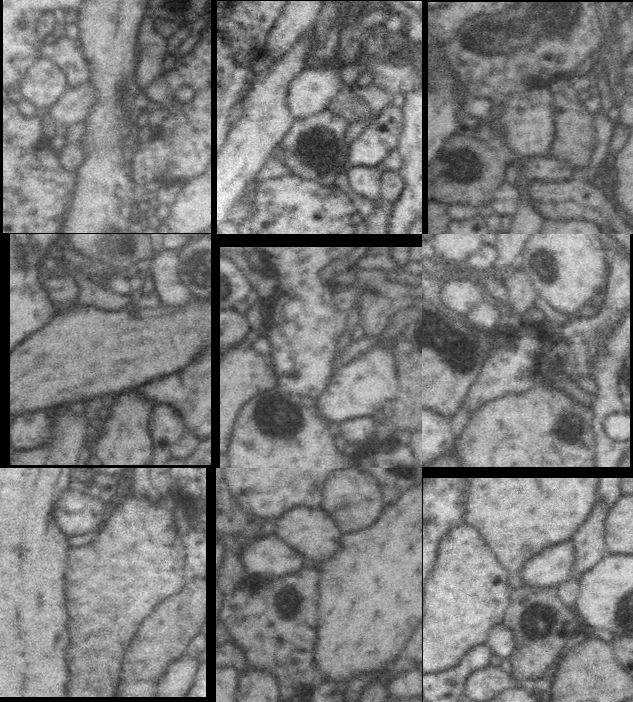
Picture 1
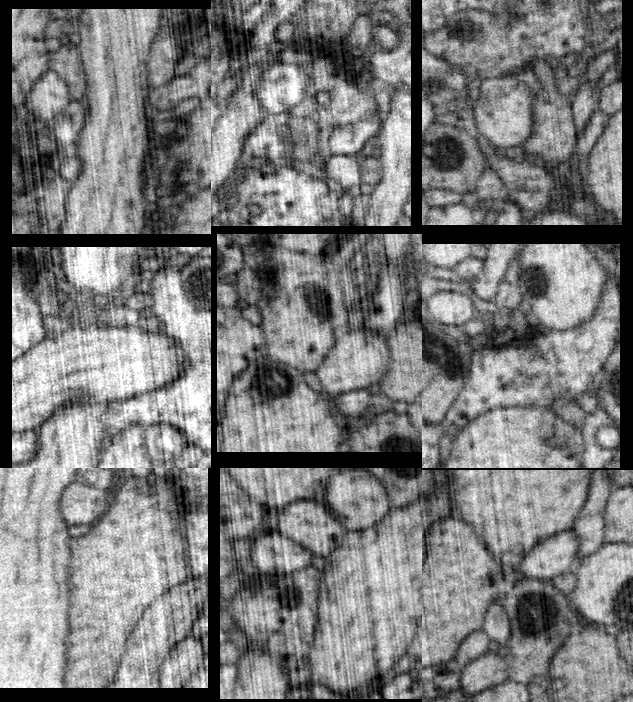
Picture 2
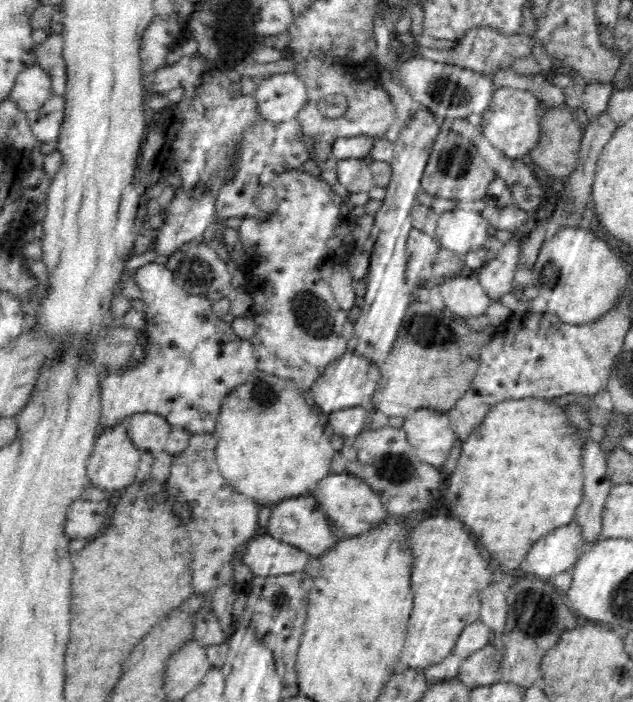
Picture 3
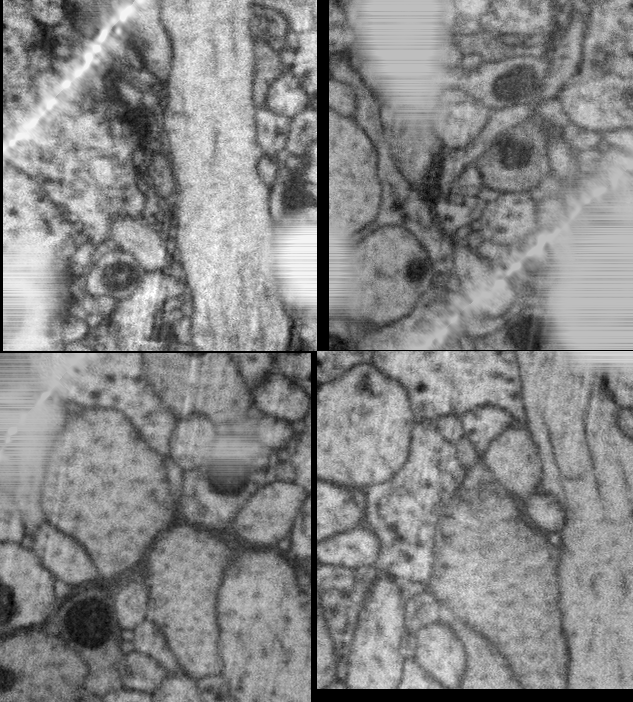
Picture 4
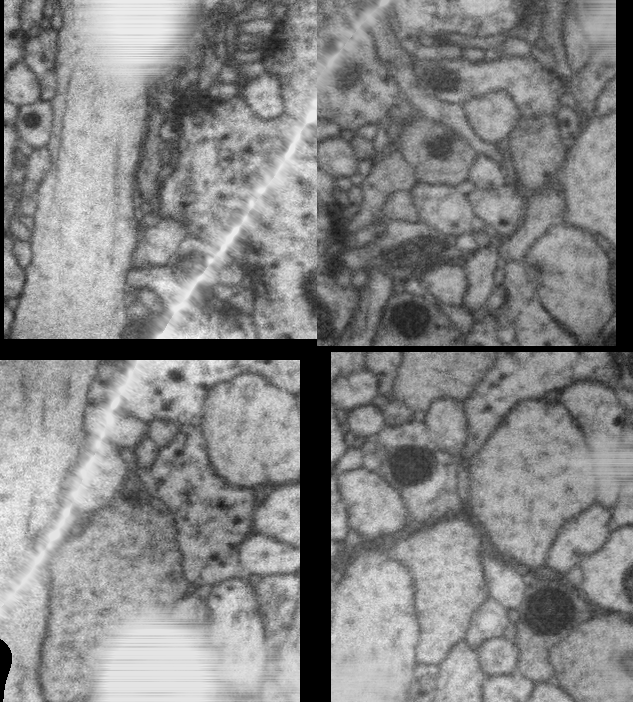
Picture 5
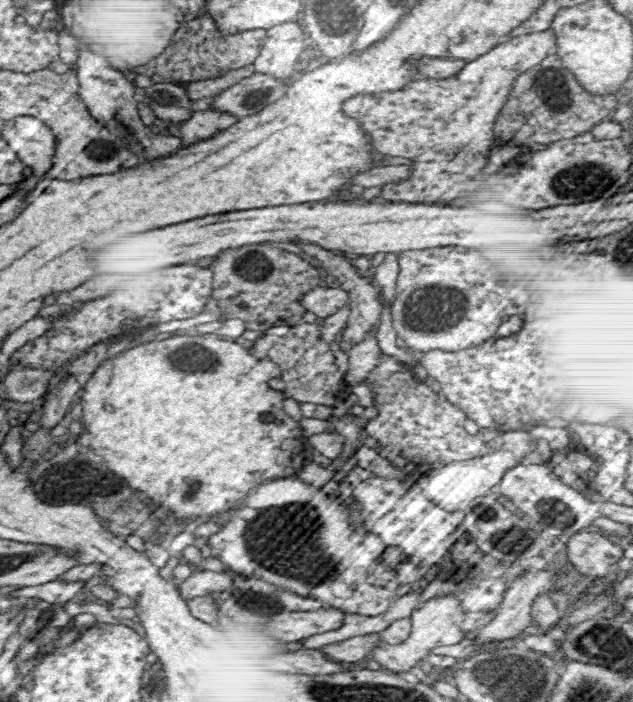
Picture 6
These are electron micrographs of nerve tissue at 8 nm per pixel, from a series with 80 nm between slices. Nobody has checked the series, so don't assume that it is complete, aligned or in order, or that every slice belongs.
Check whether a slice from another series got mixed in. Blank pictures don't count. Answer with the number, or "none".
6

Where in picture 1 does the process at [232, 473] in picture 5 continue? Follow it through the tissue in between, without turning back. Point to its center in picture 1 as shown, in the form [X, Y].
[283, 461]

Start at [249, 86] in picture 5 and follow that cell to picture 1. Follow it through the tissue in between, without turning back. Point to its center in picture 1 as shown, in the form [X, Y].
[308, 94]

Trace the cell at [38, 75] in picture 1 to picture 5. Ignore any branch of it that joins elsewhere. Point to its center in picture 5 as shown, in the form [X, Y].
[20, 86]

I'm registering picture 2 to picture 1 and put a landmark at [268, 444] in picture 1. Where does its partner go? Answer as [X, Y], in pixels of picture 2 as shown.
[264, 415]

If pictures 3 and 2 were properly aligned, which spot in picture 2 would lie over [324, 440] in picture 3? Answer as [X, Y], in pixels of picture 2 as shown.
[329, 424]

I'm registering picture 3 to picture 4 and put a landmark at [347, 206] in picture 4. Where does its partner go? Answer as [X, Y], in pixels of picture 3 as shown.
[619, 214]

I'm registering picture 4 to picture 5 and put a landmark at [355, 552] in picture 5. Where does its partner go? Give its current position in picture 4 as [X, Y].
[285, 566]

